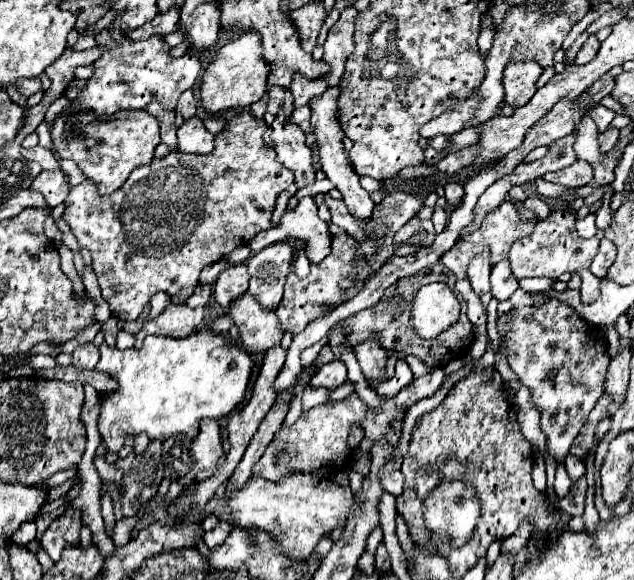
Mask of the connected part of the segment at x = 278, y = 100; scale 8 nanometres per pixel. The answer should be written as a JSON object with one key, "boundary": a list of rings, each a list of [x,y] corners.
{"boundary":[[[270,88],[268,96],[270,96],[270,100],[268,100],[268,112],[272,116],[278,116],[278,106],[284,108],[286,116],[292,116],[292,110],[294,110],[292,108],[292,94],[288,90],[284,90],[284,88]]]}

